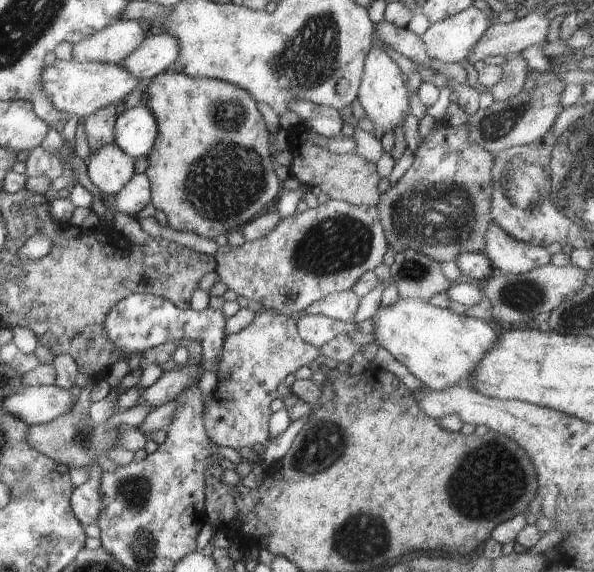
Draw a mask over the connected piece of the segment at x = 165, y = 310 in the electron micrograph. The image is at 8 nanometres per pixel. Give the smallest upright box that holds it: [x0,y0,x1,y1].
[103,294,226,371]

